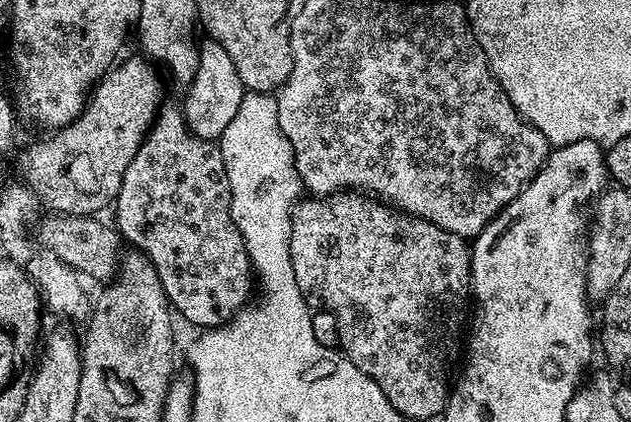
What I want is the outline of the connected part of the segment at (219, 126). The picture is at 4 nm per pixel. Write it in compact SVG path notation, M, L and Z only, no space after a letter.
M208 38L202 39L199 44L199 70L189 85L183 103L185 125L193 133L204 140L220 141L223 130L227 130L231 118L239 110L239 102L243 102L246 88L239 78L239 70L235 70L235 62L231 62L231 54L219 46L219 42Z

